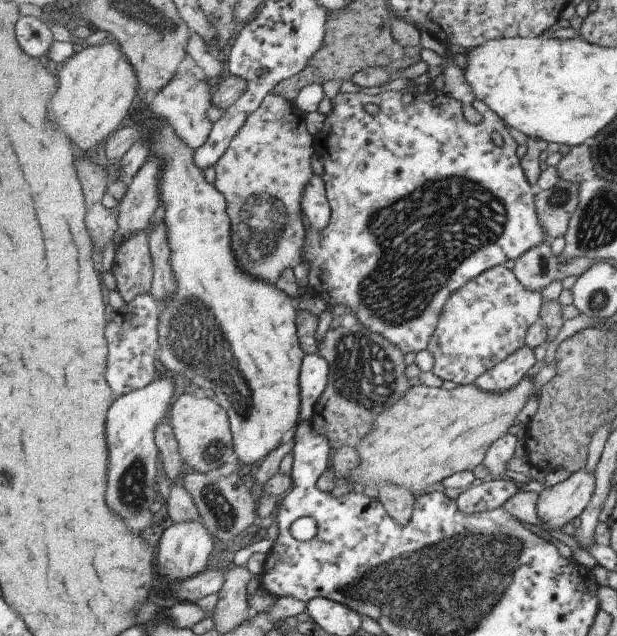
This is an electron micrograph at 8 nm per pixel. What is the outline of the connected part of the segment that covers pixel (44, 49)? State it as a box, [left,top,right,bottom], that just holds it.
[17,17,56,58]

